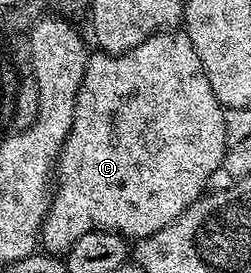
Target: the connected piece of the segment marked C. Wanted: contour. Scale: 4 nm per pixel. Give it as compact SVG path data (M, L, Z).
M168 30L150 36L141 46L133 46L133 50L111 56L99 50L87 57L85 78L81 78L81 90L77 90L77 106L73 114L73 126L65 138L59 151L59 159L53 169L53 195L51 204L43 219L41 244L48 253L66 254L82 235L90 232L115 232L131 242L138 242L147 236L157 234L173 218L180 216L194 200L208 191L210 176L221 168L223 156L229 147L226 136L224 107L213 94L213 86L209 86L209 78L205 78L205 66L201 66L201 58L197 58L197 50L193 50L193 42L189 42L186 31Z

